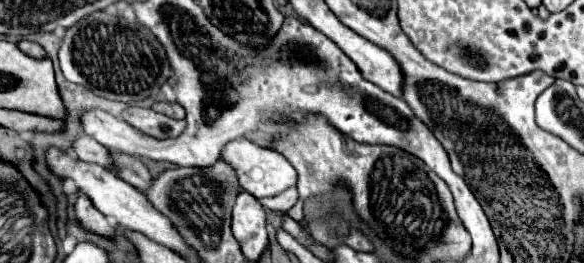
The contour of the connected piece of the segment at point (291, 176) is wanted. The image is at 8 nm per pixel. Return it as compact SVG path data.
M237 138L237 140L231 140L223 152L221 152L221 158L225 162L229 162L235 170L237 170L237 176L239 176L239 184L243 190L247 190L249 194L253 194L255 198L271 198L271 196L277 196L281 194L283 190L287 188L293 188L297 186L297 170L291 166L291 162L279 154L277 150L273 148L265 148L265 146L259 146L247 138Z

